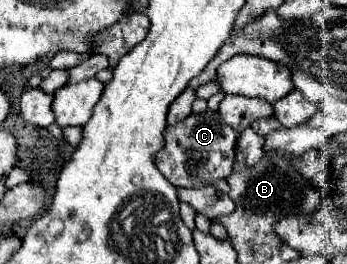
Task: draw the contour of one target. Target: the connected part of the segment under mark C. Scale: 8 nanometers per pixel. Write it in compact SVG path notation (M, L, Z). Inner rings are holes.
M217 112L191 114L177 126L165 128L165 146L157 152L157 168L161 174L177 188L189 186L209 186L217 180L227 180L235 164L237 132L227 126Z

